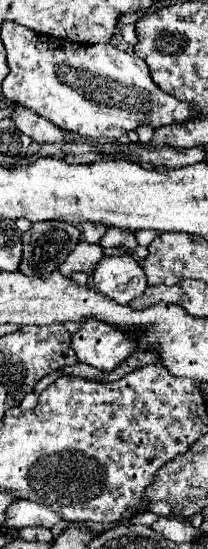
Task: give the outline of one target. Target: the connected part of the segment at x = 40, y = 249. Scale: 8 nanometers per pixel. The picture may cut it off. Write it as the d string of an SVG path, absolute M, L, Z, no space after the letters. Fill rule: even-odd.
M64 221L34 223L22 235L22 261L18 271L24 275L48 275L64 263L70 251L80 243L80 229Z

